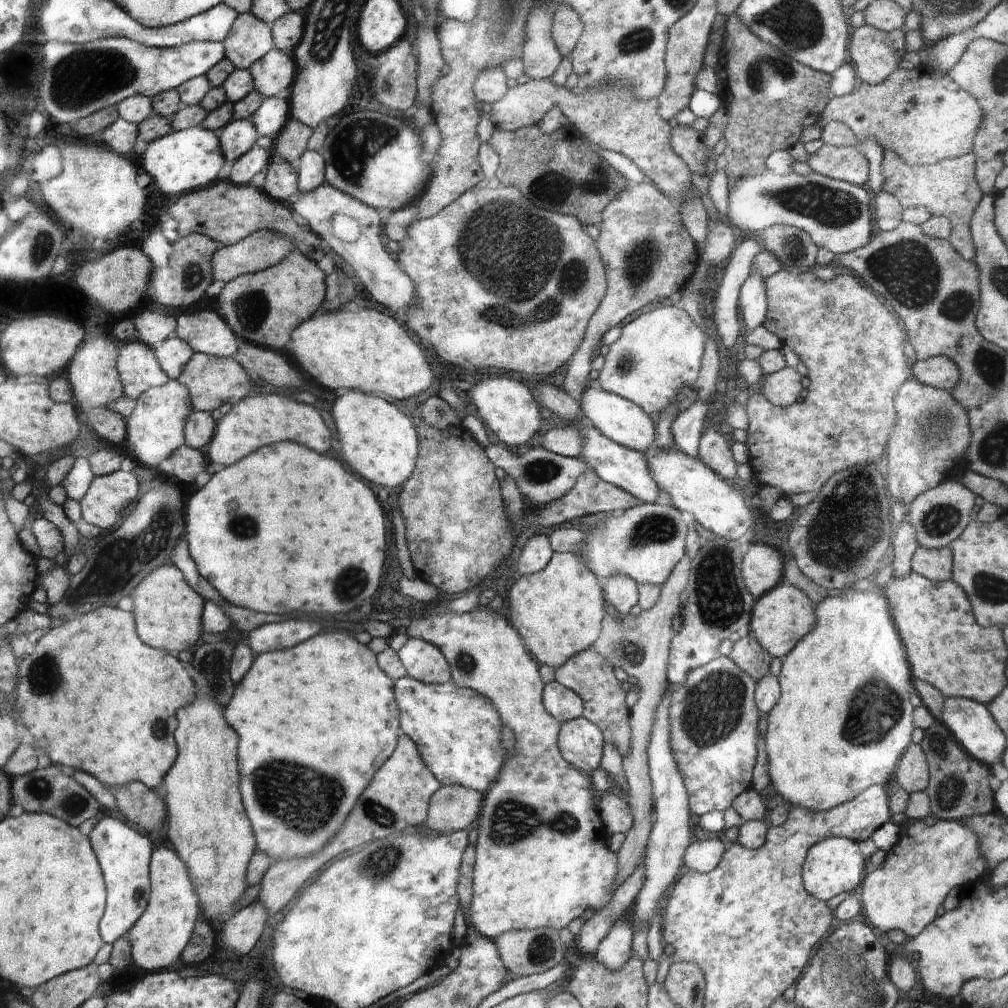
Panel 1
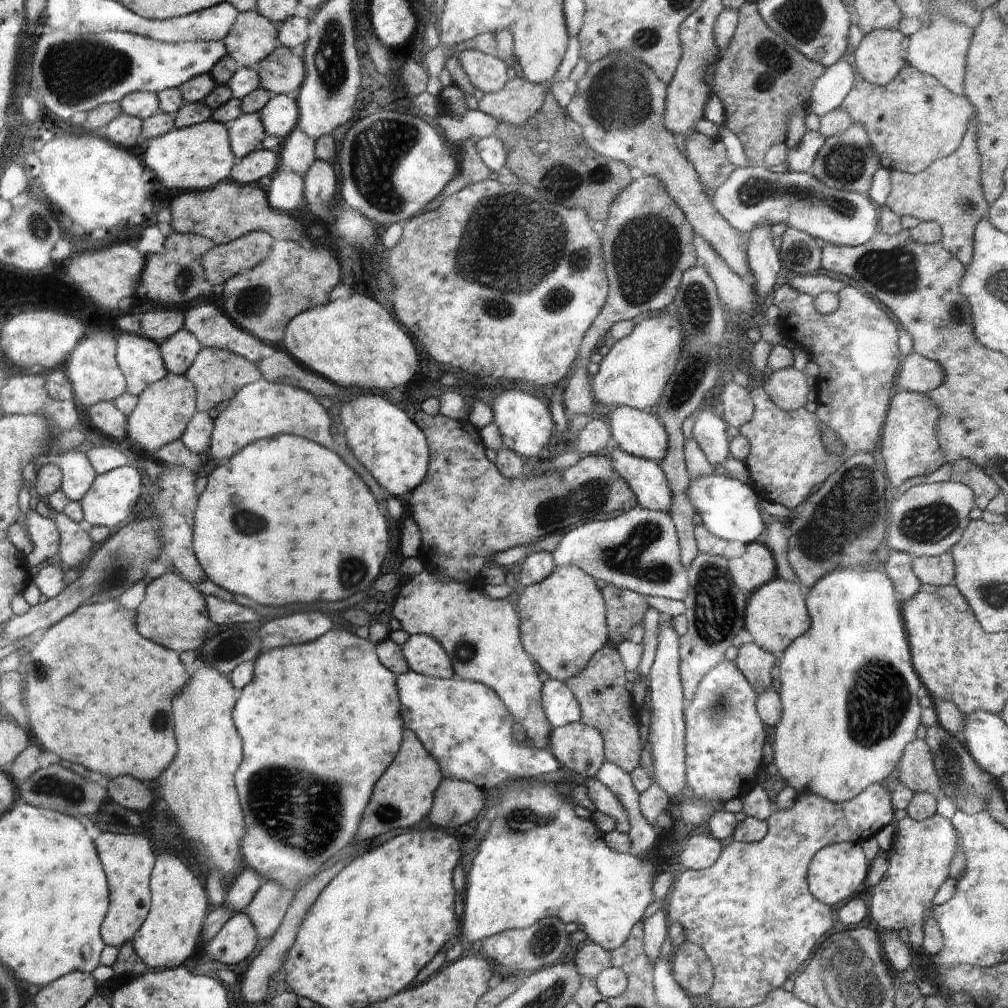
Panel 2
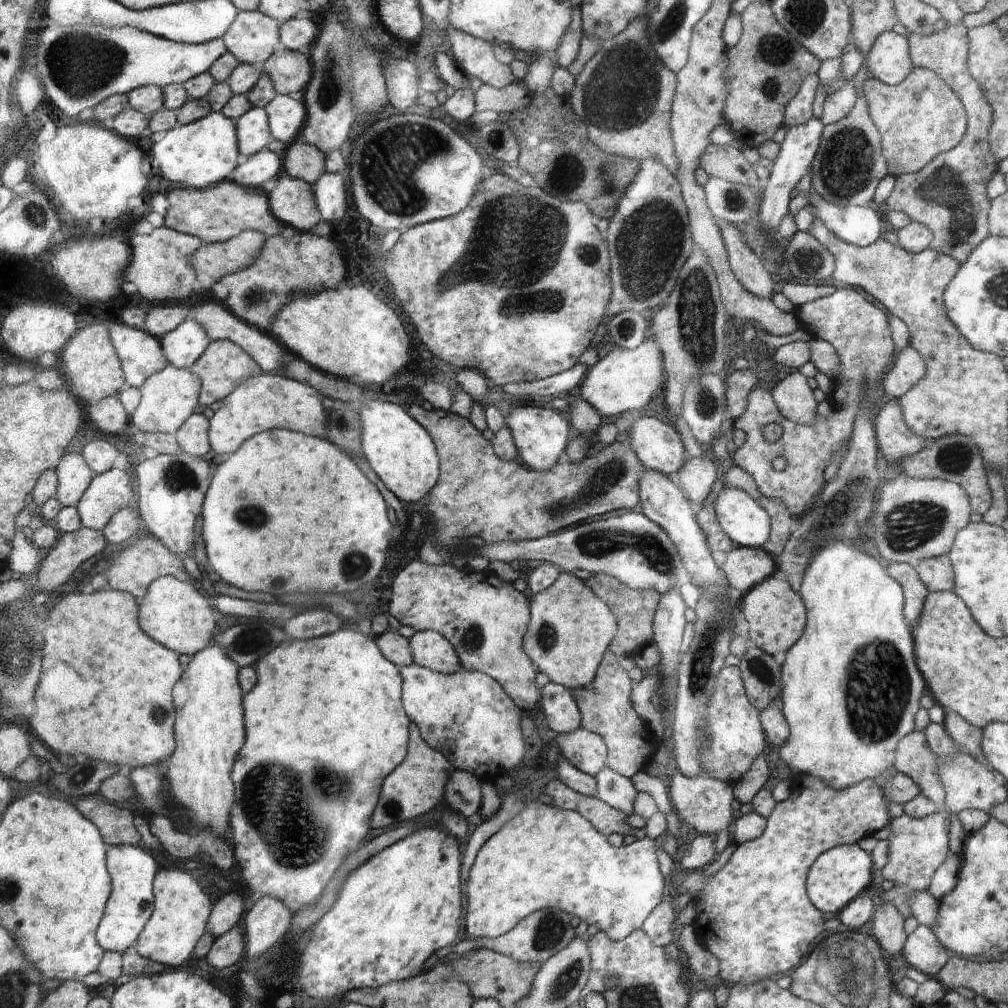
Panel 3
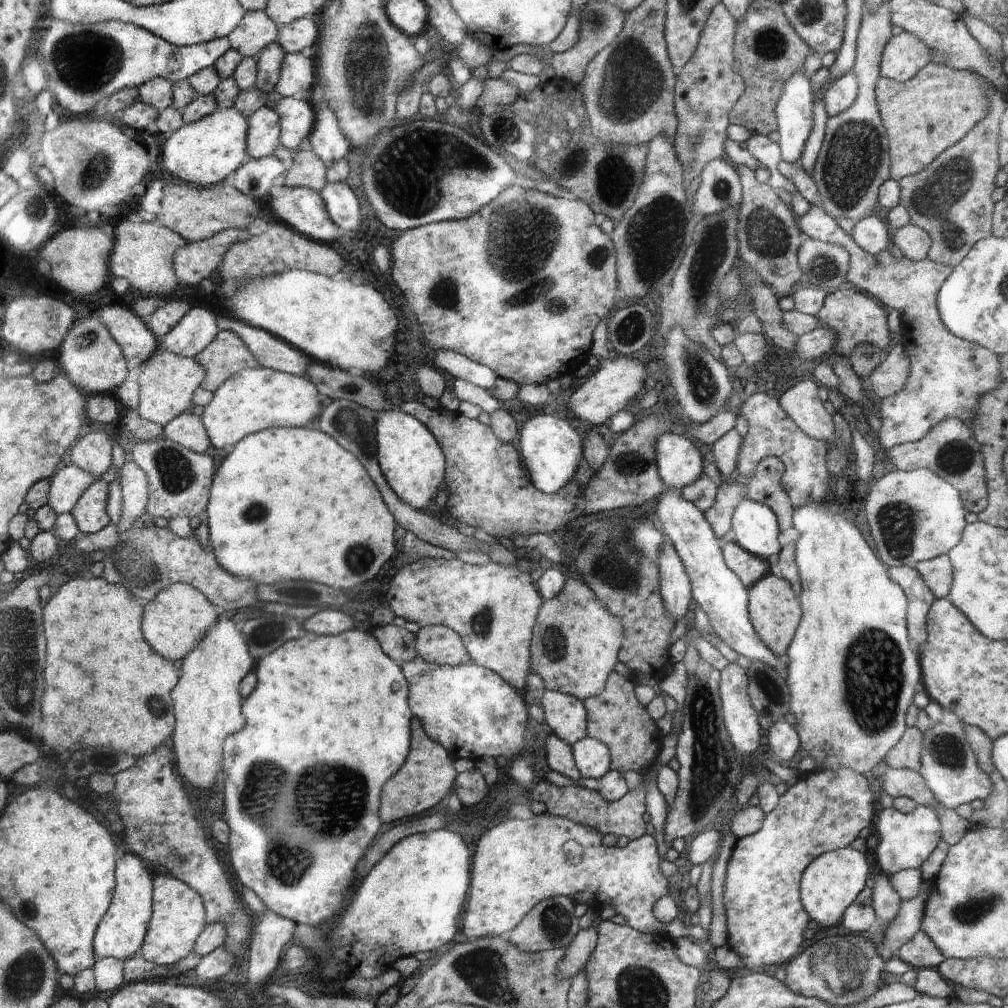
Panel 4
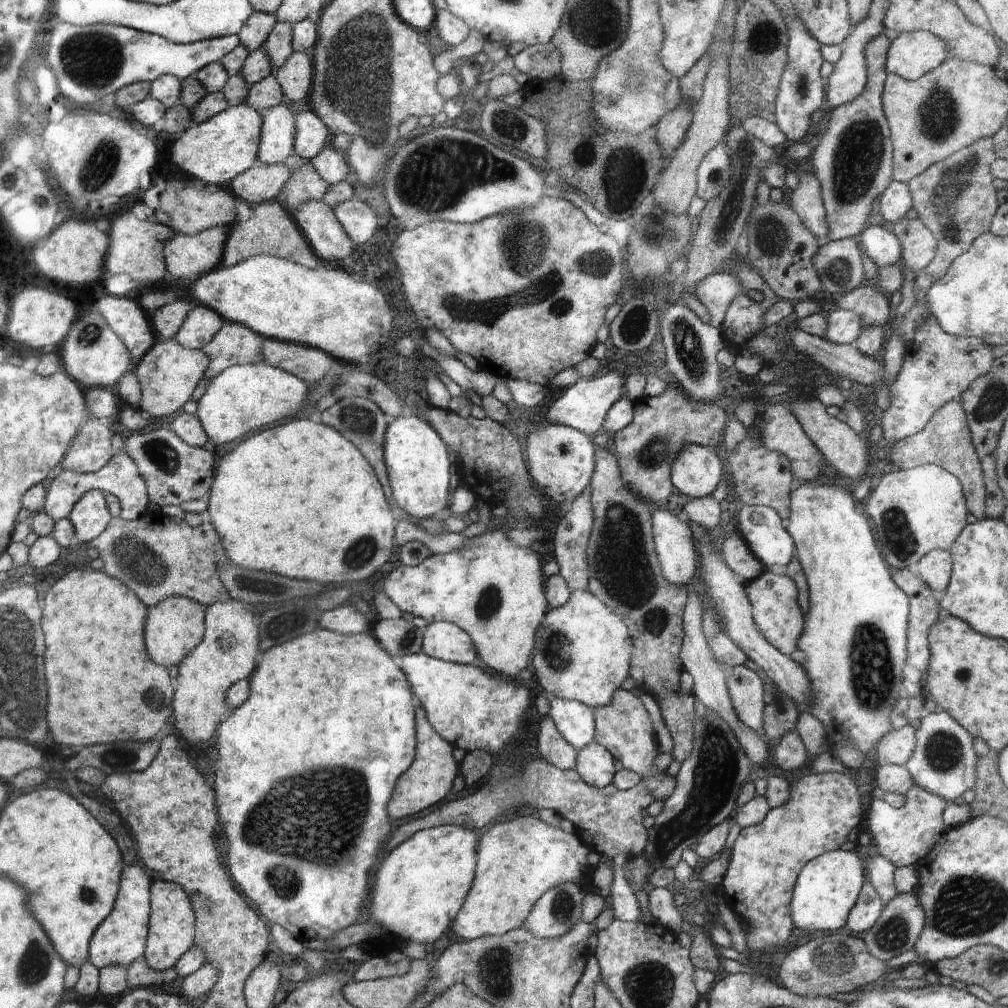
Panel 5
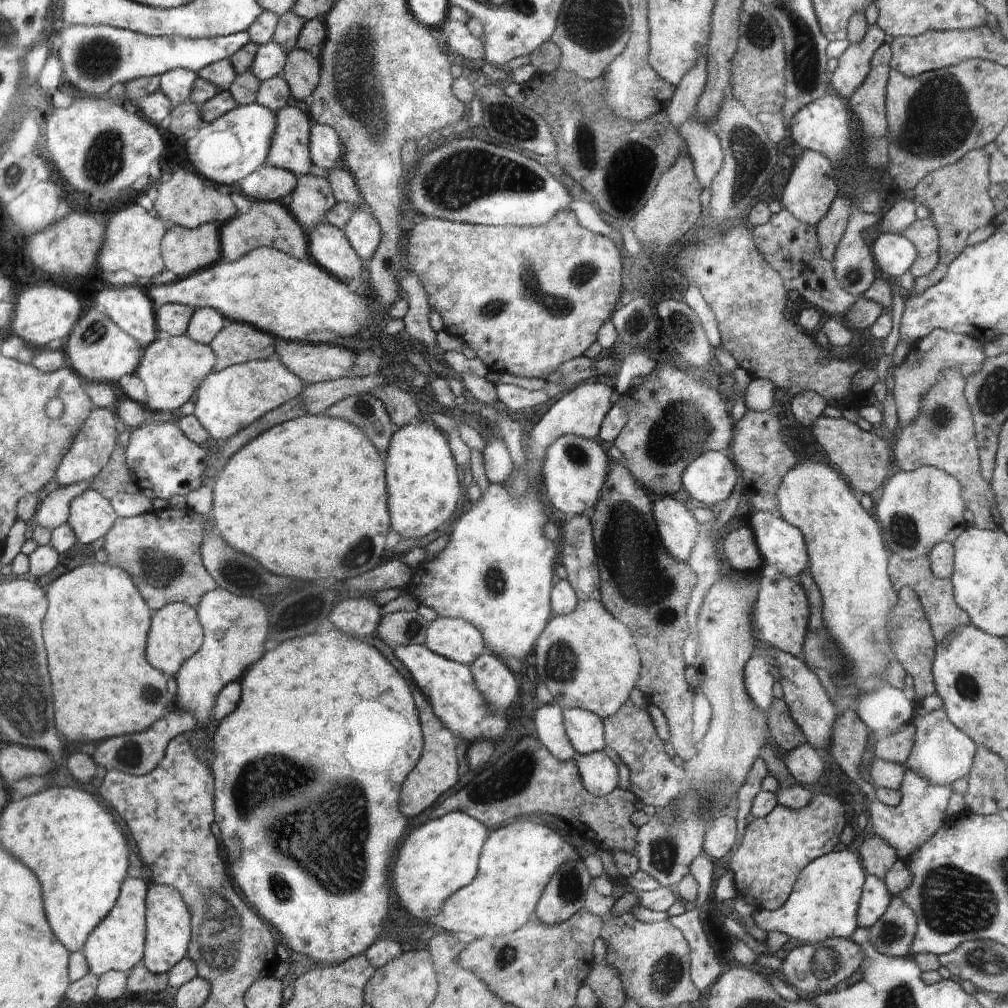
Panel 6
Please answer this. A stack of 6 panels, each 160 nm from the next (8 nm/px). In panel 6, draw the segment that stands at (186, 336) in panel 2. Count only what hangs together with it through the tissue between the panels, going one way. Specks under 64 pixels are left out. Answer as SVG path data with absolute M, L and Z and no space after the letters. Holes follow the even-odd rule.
M212 308L195 309L186 335L199 344L210 345L210 342L223 331L226 323L226 317Z

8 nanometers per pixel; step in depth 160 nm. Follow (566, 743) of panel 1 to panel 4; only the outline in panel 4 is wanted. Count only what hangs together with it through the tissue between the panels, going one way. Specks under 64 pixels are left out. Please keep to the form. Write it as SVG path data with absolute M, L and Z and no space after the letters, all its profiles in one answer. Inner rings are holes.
M588 734L571 744L571 749L581 776L597 779L608 774L611 768L611 751L600 739Z

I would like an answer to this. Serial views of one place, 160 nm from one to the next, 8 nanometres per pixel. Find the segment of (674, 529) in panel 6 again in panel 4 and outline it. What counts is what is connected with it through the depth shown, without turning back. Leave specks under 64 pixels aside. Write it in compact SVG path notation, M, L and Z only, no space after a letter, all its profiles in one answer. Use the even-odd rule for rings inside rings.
M670 541L664 543L659 556L659 577L663 602L676 618L685 616L690 606L690 578L680 554Z

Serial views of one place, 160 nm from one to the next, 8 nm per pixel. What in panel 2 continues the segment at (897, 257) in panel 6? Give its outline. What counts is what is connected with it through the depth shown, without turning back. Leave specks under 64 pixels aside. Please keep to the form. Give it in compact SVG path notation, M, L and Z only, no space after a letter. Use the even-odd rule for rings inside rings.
M736 166L722 186L711 193L715 209L744 237L757 226L782 222L815 239L847 247L863 245L877 233L876 208L868 196L833 189L807 172L777 173L764 166Z

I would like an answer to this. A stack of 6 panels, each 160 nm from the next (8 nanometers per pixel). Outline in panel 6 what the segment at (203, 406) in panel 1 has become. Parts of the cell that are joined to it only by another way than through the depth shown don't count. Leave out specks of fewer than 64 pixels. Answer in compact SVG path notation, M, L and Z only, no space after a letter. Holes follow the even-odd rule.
M229 322L210 342L218 356L215 371L249 361L266 360L275 356L276 339L246 323Z

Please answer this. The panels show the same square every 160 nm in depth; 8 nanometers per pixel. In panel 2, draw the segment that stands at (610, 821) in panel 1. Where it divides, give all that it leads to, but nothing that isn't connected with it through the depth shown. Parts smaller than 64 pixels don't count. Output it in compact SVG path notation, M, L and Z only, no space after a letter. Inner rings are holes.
M588 779L586 786L590 791L591 801L595 803L595 808L598 812L603 812L614 818L616 821L616 830L618 832L628 832L630 825L627 817L627 812L623 804L617 796L614 796L607 786L604 786L600 781Z

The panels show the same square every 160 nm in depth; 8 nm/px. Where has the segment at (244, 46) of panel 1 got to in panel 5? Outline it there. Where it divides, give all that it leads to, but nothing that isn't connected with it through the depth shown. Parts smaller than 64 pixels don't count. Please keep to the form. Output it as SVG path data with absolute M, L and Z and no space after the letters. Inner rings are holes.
M254 11L237 35L240 42L249 52L252 52L266 44L267 38L274 32L276 24L278 24L278 20L275 15Z

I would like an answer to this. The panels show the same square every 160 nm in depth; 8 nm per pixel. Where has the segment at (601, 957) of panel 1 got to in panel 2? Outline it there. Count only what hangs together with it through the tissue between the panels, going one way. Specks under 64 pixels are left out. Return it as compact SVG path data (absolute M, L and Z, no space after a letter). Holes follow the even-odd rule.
M423 570L422 574L411 576L411 579L403 584L400 595L393 605L392 616L400 622L408 634L428 635L438 640L450 655L456 677L484 682L487 687L495 690L507 709L515 715L515 721L524 726L531 745L534 748L550 749L552 726L551 722L546 720L547 716L544 716L545 710L542 710L543 700L540 700L542 682L538 678L534 662L530 660L530 655L523 646L520 614L514 612L514 608L506 598L491 599L485 595L482 592L482 585L482 580L460 583L456 579L441 578ZM530 778L524 784L520 785L516 783L516 786L512 784L512 786L504 791L500 804L496 806L491 815L491 825L488 827L488 832L480 841L476 858L474 859L474 866L472 866L472 872L470 872L470 880L467 882L468 886L464 893L464 914L466 914L466 918L464 918L462 938L460 938L463 946L466 947L468 942L478 942L478 940L490 938L508 929L527 929L529 926L534 925L536 921L552 916L558 917L564 923L575 923L576 925L580 924L580 926L584 926L588 939L591 942L611 951L626 944L627 938L632 933L632 930L634 930L634 926L641 924L640 920L644 916L644 911L654 900L652 898L652 884L650 884L650 872L654 870L654 864L652 864L652 853L654 851L651 851L645 857L638 858L630 852L618 854L618 852L610 850L606 846L606 842L604 842L604 834L592 824L592 820L578 816L575 811L576 804L568 801L568 798L564 798L564 795L558 793L558 791L560 791L560 787L556 784L552 786L552 784L546 783L544 780Z

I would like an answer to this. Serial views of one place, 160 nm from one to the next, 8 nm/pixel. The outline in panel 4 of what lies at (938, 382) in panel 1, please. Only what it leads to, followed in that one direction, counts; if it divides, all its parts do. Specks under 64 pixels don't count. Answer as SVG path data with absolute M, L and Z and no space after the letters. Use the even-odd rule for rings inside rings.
M902 341L895 345L886 359L867 378L862 379L862 390L874 391L876 396L885 399L901 391L907 383L911 364Z

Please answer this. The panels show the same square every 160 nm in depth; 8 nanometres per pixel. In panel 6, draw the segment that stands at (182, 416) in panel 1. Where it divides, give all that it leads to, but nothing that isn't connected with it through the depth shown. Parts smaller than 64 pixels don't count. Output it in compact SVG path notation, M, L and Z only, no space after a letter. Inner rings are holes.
M163 335L145 349L143 363L135 374L144 382L148 396L146 408L152 411L176 410L215 370L218 356L209 345L199 344L187 335Z

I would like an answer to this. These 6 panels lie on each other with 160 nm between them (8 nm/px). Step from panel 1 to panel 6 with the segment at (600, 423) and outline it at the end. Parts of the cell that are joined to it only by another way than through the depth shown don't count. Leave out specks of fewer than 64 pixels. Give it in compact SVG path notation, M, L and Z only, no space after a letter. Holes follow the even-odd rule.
M708 451L687 466L683 487L692 498L710 509L730 498L736 478L736 468L724 452Z

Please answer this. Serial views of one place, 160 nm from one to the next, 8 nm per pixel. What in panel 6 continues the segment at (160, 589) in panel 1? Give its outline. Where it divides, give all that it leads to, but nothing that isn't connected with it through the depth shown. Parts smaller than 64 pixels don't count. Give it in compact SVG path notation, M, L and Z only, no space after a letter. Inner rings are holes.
M172 602L158 612L154 612L151 632L148 637L148 662L156 666L168 678L176 677L183 666L202 648L202 628L198 626L196 610L188 604Z

